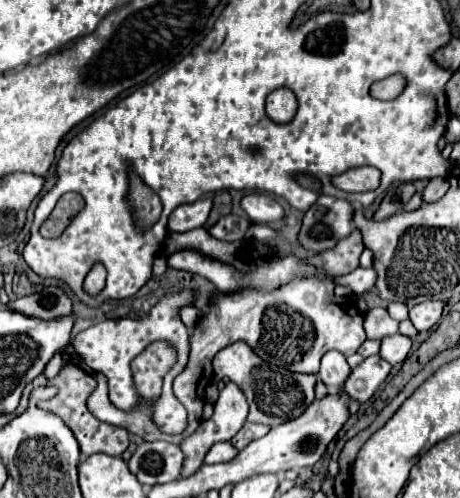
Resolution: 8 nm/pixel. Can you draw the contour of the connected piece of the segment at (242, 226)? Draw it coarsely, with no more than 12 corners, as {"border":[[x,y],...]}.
{"border":[[236,215],[220,217],[210,235],[238,241],[252,223]]}

